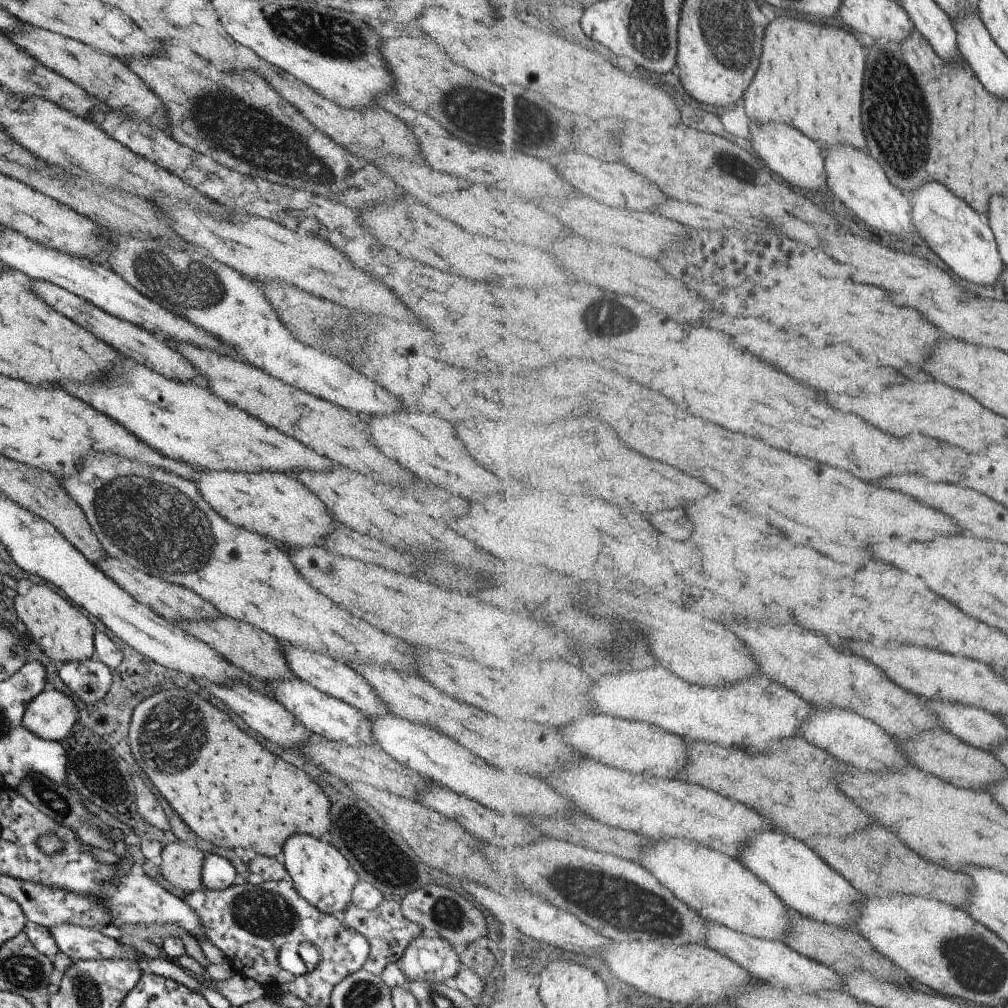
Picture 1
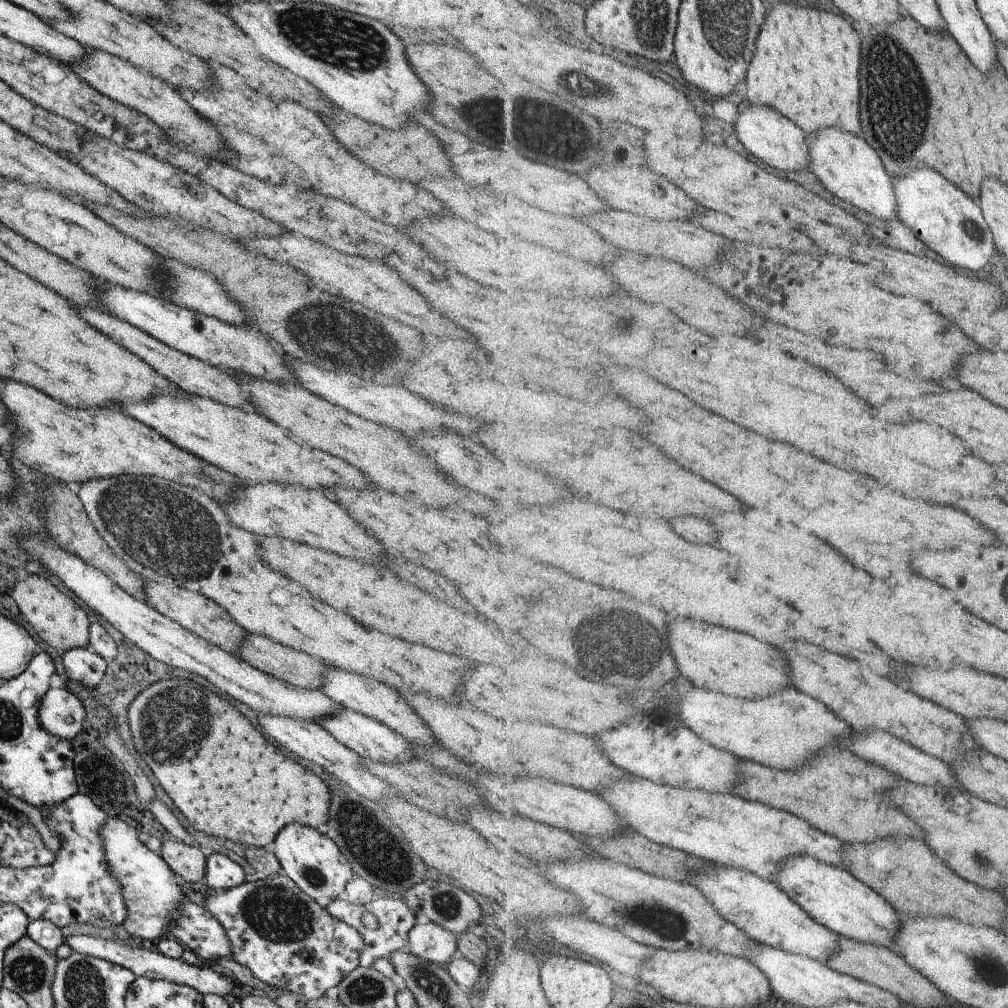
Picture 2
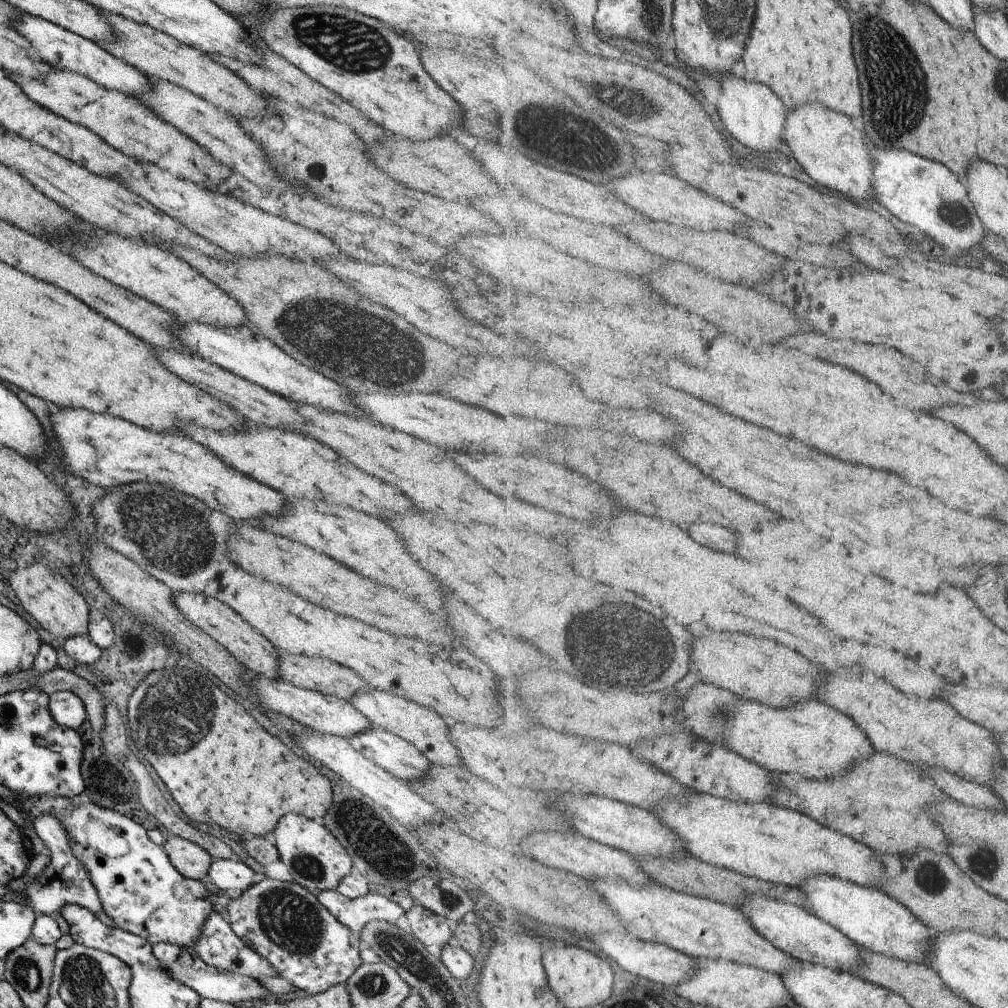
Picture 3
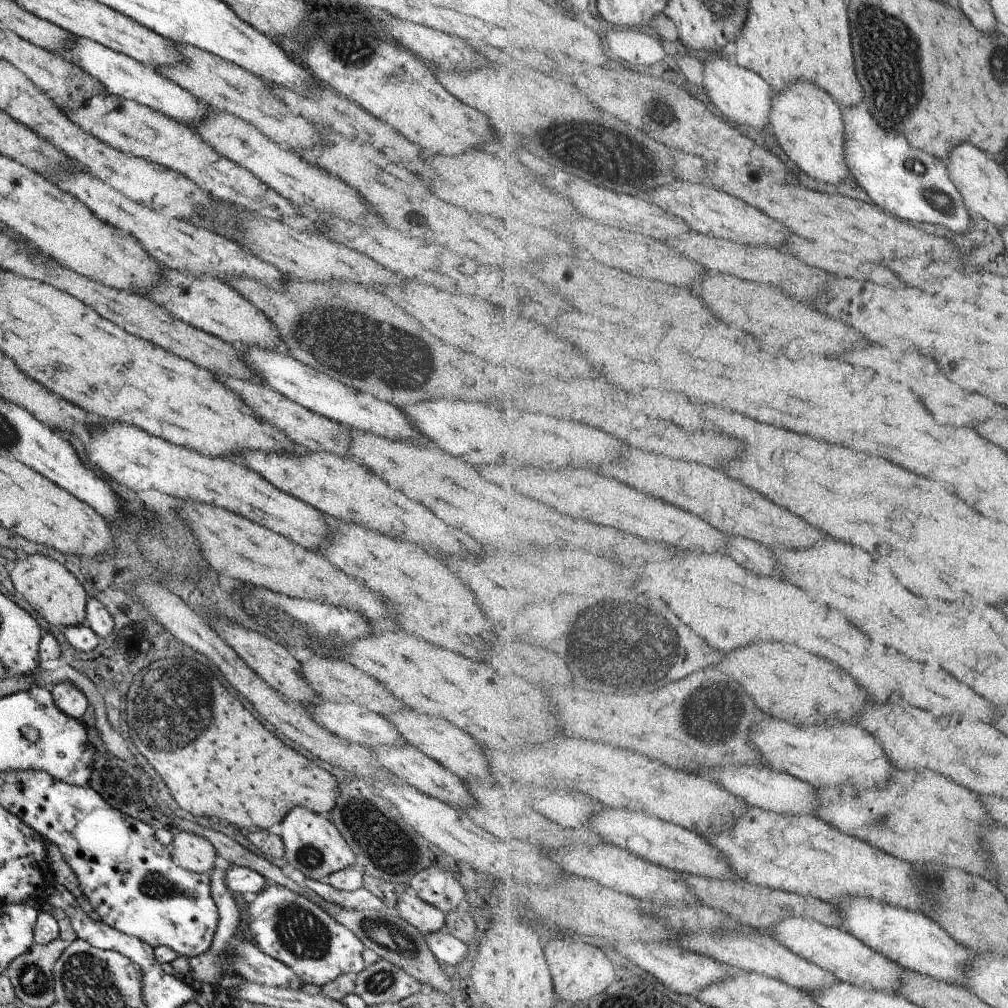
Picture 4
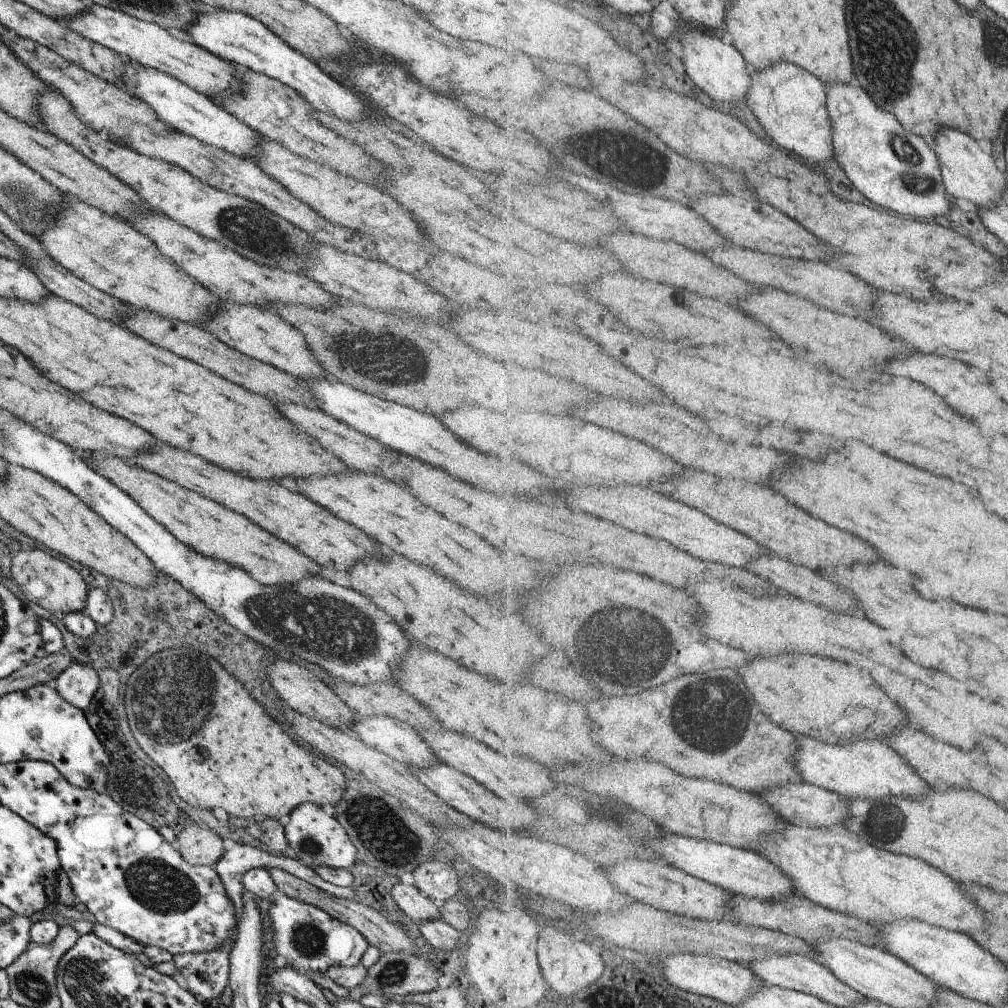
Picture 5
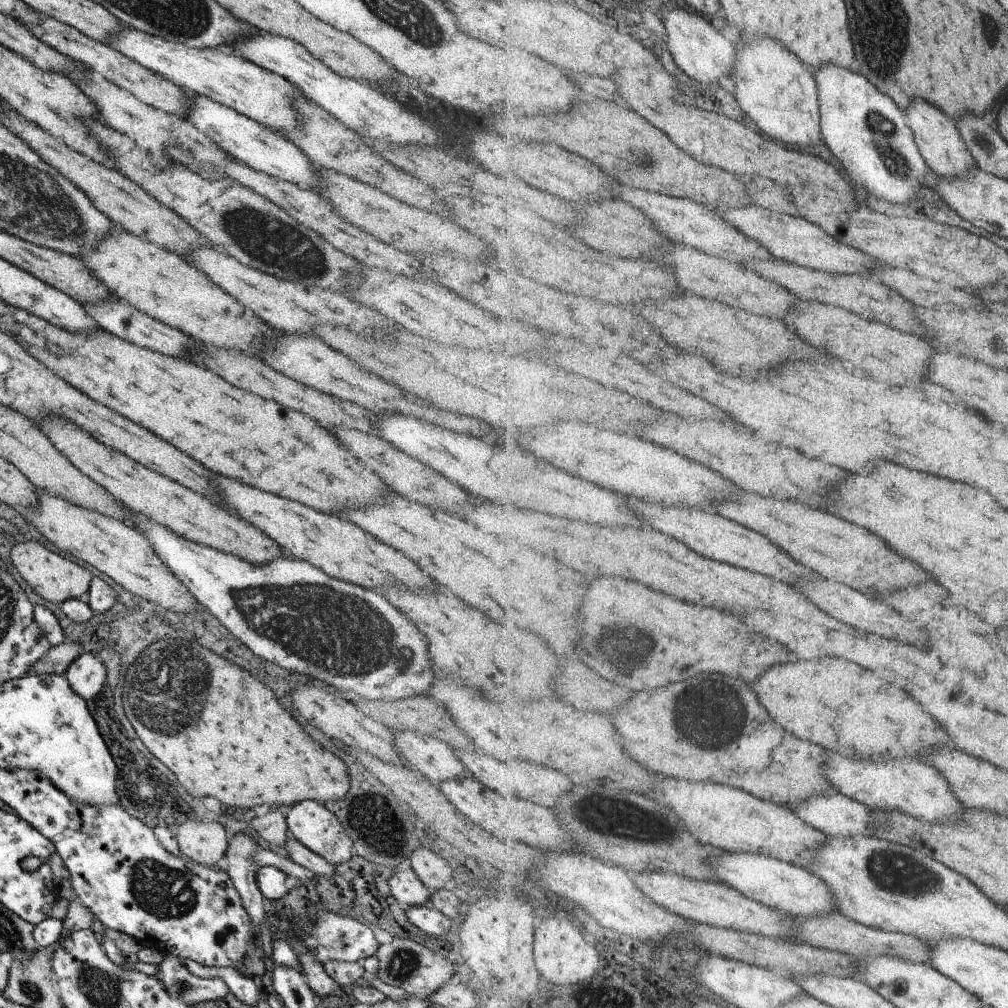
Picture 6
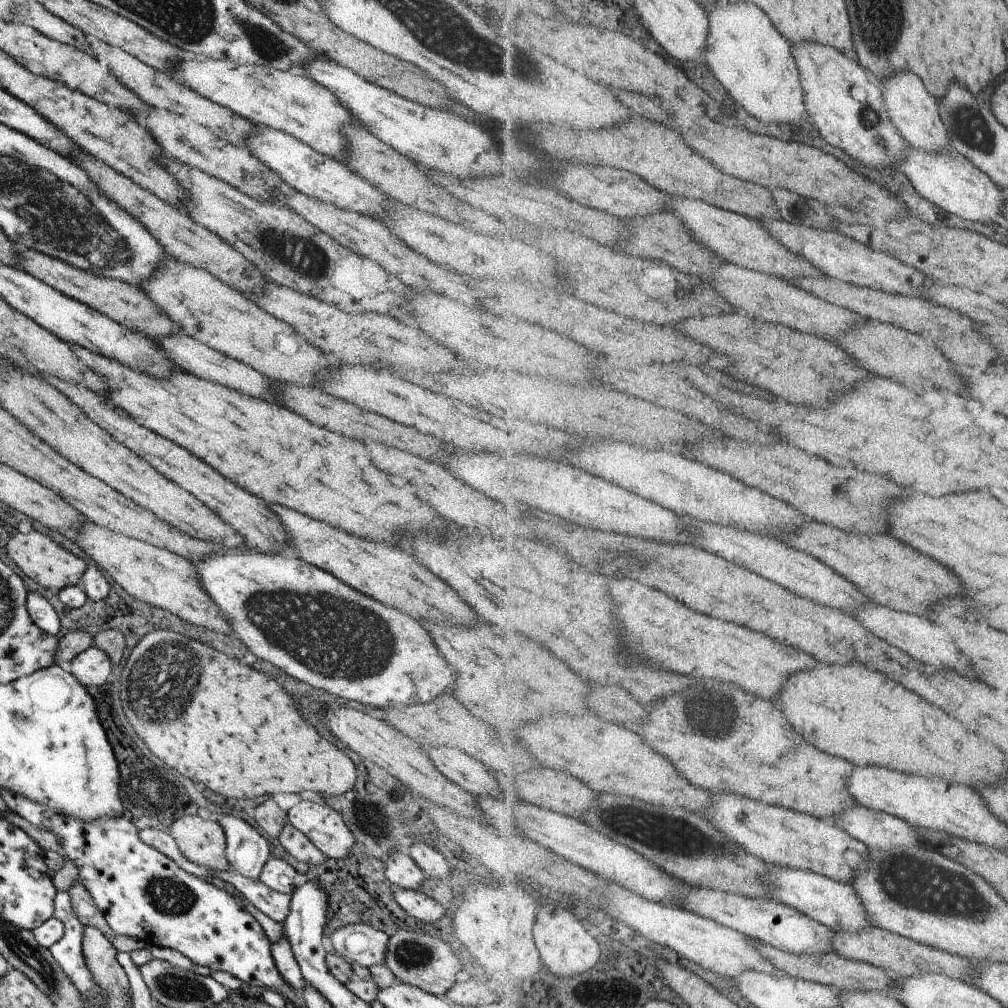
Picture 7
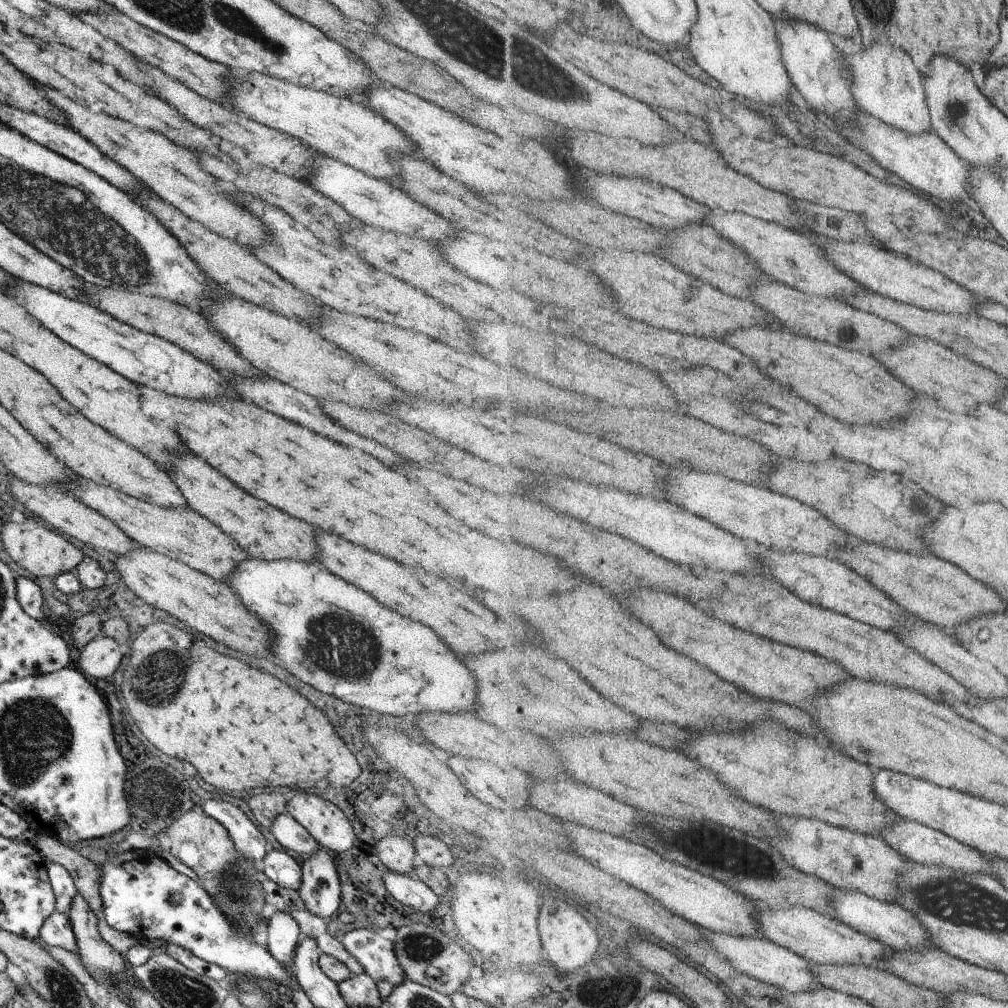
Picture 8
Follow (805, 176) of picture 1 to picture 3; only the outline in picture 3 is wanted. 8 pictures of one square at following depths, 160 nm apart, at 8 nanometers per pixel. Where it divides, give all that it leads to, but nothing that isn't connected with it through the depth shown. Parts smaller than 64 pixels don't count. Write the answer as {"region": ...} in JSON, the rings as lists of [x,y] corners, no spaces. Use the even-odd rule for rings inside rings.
{"region":[[[733,72],[723,75],[719,83],[721,93],[718,96],[717,108],[721,118],[732,134],[733,138],[745,146],[758,152],[777,150],[777,144],[783,142],[783,122],[786,122],[787,110],[779,96],[765,84],[749,82],[744,77],[734,75]]]}

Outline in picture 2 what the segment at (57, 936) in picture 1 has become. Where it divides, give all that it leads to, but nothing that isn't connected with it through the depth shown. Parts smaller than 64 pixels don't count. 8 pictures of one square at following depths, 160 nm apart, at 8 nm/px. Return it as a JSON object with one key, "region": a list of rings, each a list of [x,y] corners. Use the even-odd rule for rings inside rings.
{"region":[[[71,935],[65,938],[63,944],[67,945],[71,952],[77,952],[77,954],[83,954],[83,956],[91,956],[91,958],[99,958],[111,962],[111,964],[121,966],[129,970],[136,978],[142,977],[148,980],[160,979],[167,980],[167,982],[175,982],[175,984],[183,984],[197,990],[202,996],[205,994],[215,994],[216,996],[229,999],[243,992],[233,978],[217,974],[212,968],[190,966],[182,962],[181,959],[171,959],[162,956],[159,952],[151,952],[141,947],[122,944],[116,938],[107,940],[97,935]]]}

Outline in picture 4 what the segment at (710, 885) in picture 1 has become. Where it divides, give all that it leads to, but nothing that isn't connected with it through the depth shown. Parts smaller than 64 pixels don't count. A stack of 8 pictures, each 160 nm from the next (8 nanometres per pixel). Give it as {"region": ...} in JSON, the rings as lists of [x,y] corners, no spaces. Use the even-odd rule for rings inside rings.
{"region":[[[805,917],[783,919],[771,928],[773,937],[787,945],[798,955],[831,971],[836,979],[868,991],[877,991],[889,995],[901,995],[897,992],[902,988],[904,970],[901,965],[880,955],[866,942],[859,940],[855,935],[835,927],[828,927],[811,921]]]}

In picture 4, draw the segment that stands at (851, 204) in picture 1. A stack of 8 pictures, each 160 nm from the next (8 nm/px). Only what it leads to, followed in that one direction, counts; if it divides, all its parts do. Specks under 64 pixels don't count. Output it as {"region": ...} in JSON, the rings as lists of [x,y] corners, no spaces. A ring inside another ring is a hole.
{"region":[[[799,80],[797,84],[791,84],[787,86],[783,92],[777,92],[775,94],[775,102],[773,102],[770,118],[773,118],[771,122],[770,130],[775,128],[775,134],[783,146],[783,151],[791,156],[791,160],[795,164],[799,164],[799,167],[810,177],[815,180],[823,180],[828,185],[839,184],[841,180],[849,178],[853,179],[850,174],[849,168],[847,168],[846,158],[843,158],[845,150],[845,136],[843,136],[843,118],[841,118],[841,108],[839,104],[831,98],[831,94],[827,94],[821,86],[813,84],[813,82],[807,82],[807,80]]]}

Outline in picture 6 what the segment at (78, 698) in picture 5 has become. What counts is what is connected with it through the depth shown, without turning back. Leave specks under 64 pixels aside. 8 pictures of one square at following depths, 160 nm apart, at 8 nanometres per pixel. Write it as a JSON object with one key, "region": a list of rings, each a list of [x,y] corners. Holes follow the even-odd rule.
{"region":[[[91,653],[80,654],[63,673],[71,690],[75,691],[84,701],[95,696],[105,684],[103,663]]]}

